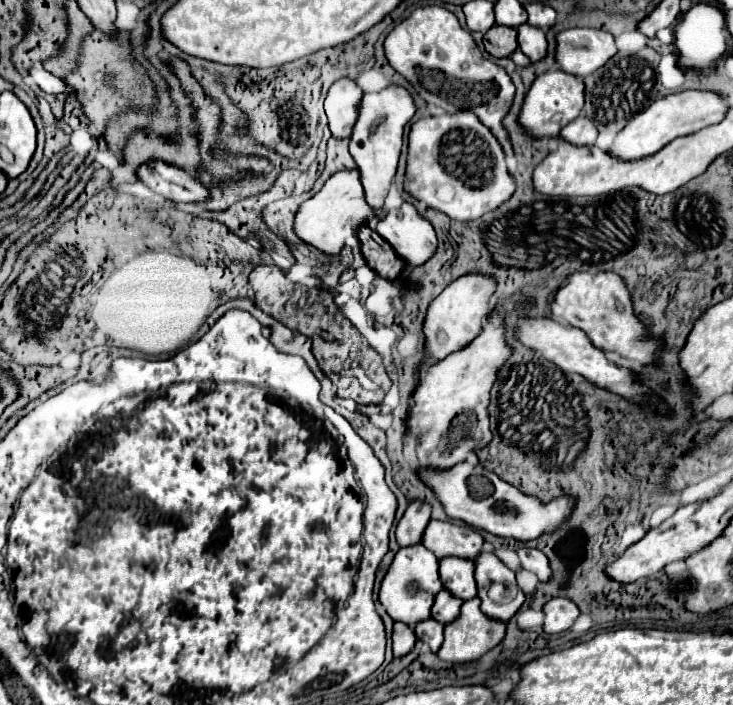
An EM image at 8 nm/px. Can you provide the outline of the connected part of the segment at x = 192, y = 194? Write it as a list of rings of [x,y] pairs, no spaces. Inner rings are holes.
[[[153,160],[143,164],[137,170],[137,176],[143,184],[147,184],[153,192],[161,194],[163,198],[175,204],[191,204],[203,202],[207,198],[207,190],[201,186],[199,180],[185,174],[183,170],[165,164],[161,160]]]

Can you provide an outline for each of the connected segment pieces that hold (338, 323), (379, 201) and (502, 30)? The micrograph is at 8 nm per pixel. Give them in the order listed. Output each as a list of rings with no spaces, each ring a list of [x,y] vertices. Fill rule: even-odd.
[[[257,266],[249,276],[251,290],[255,294],[255,306],[265,314],[273,316],[289,330],[311,336],[313,338],[313,356],[319,362],[319,368],[331,378],[337,388],[339,398],[351,398],[357,404],[381,404],[385,394],[391,388],[391,378],[385,370],[383,358],[369,342],[357,332],[357,328],[341,314],[337,304],[333,302],[333,294],[319,288],[307,288],[303,284],[291,282],[281,268],[277,266]],[[321,330],[327,330],[333,340],[323,340],[319,336]],[[361,354],[365,362],[355,362],[355,356]]]
[[[391,84],[389,88],[373,94],[363,94],[357,106],[357,122],[353,126],[353,134],[349,140],[349,152],[357,162],[361,172],[361,182],[365,184],[365,196],[373,208],[377,208],[377,218],[383,216],[383,200],[391,186],[391,180],[397,170],[397,160],[403,146],[403,130],[405,124],[415,116],[415,100],[409,90],[399,84]]]
[[[493,26],[483,38],[485,50],[495,58],[507,58],[517,50],[517,30],[507,26]]]

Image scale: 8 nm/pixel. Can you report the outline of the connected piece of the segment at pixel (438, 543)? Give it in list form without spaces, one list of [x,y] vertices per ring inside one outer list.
[[[431,520],[423,536],[423,546],[437,558],[457,556],[465,560],[477,560],[483,542],[483,536],[475,528],[441,520]]]

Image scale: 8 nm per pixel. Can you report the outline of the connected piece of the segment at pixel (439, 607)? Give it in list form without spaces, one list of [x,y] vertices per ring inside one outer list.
[[[441,590],[437,596],[435,596],[435,604],[433,604],[433,610],[431,610],[431,616],[441,622],[441,624],[449,624],[453,622],[459,612],[461,612],[461,600],[457,600],[453,594],[449,594],[447,590]]]

